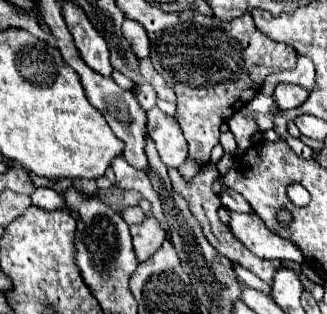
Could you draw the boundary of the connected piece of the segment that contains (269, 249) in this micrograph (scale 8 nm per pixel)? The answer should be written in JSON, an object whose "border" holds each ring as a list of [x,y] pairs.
{"border":[[[229,211],[229,229],[231,233],[257,257],[261,259],[289,259],[295,263],[305,261],[303,253],[299,253],[299,247],[283,237],[277,237],[271,233],[259,215],[245,215]]]}

